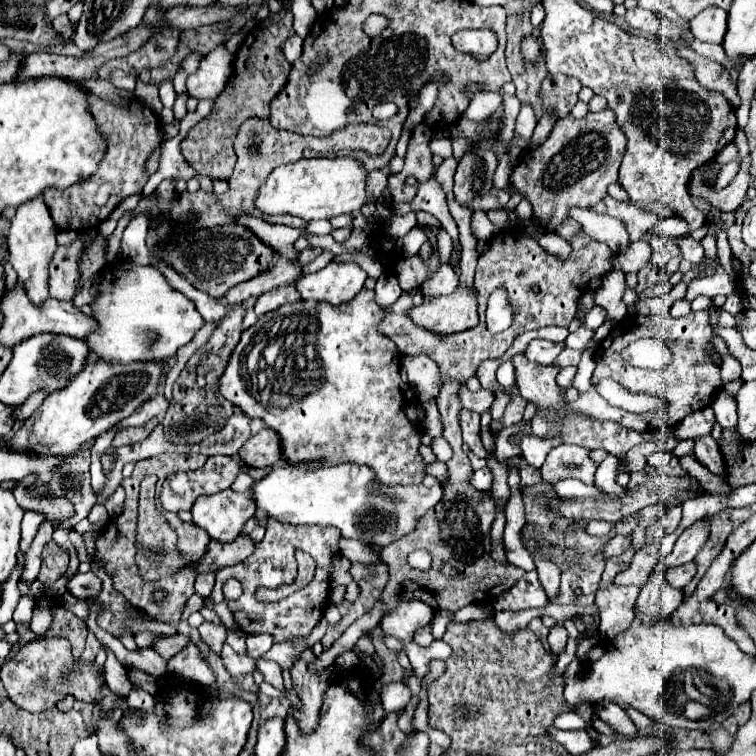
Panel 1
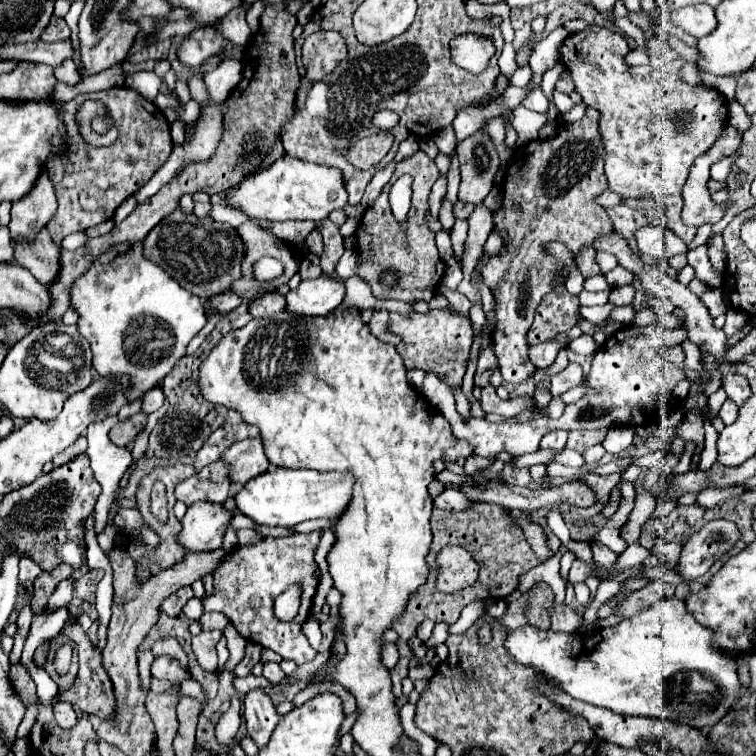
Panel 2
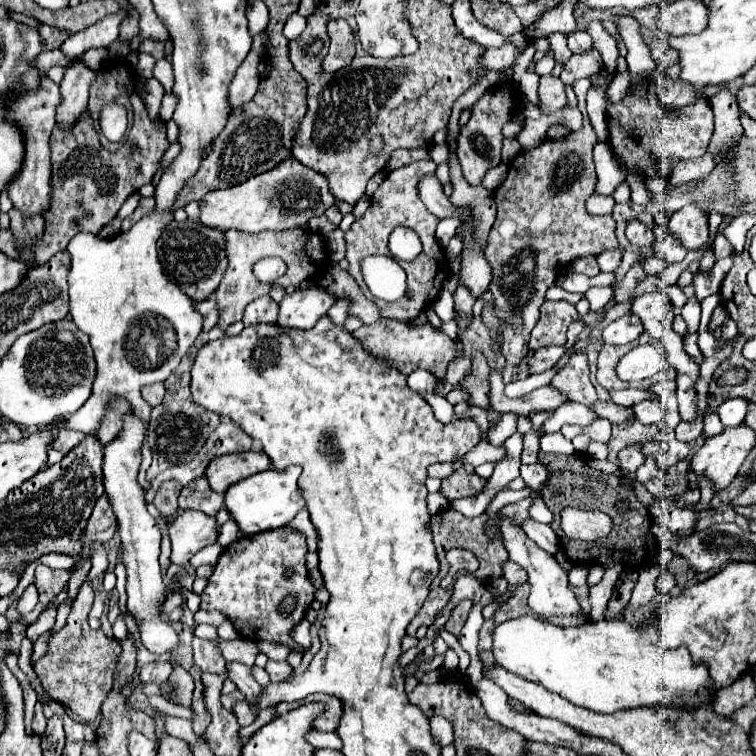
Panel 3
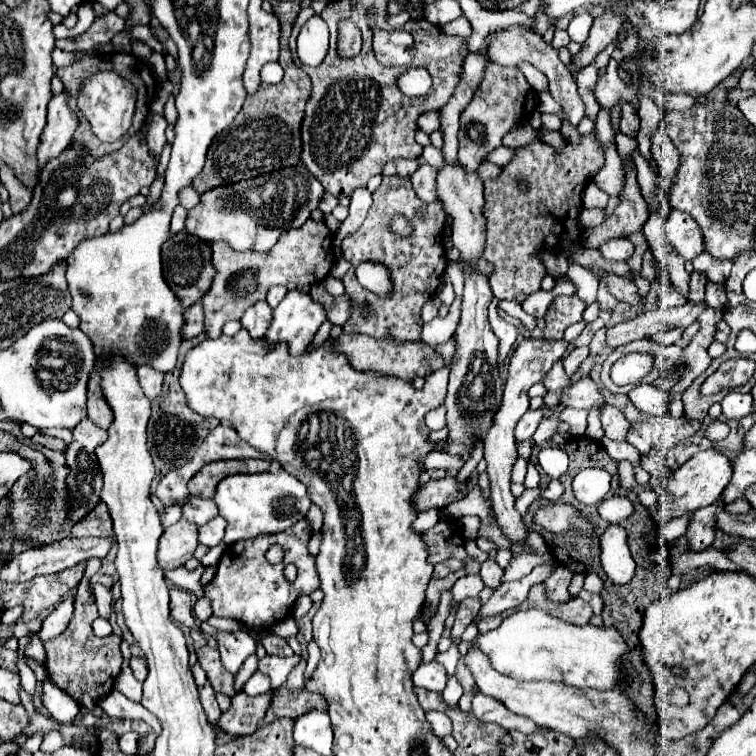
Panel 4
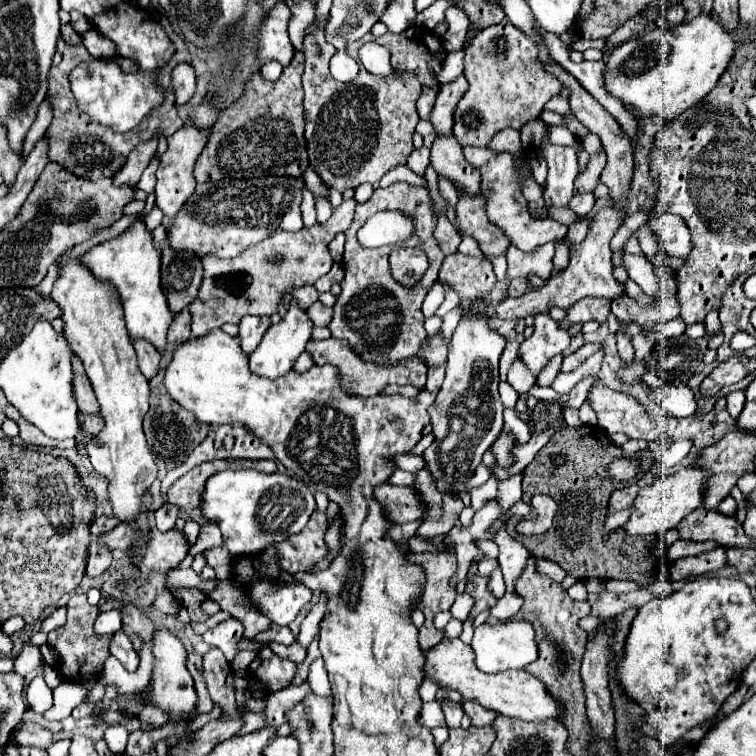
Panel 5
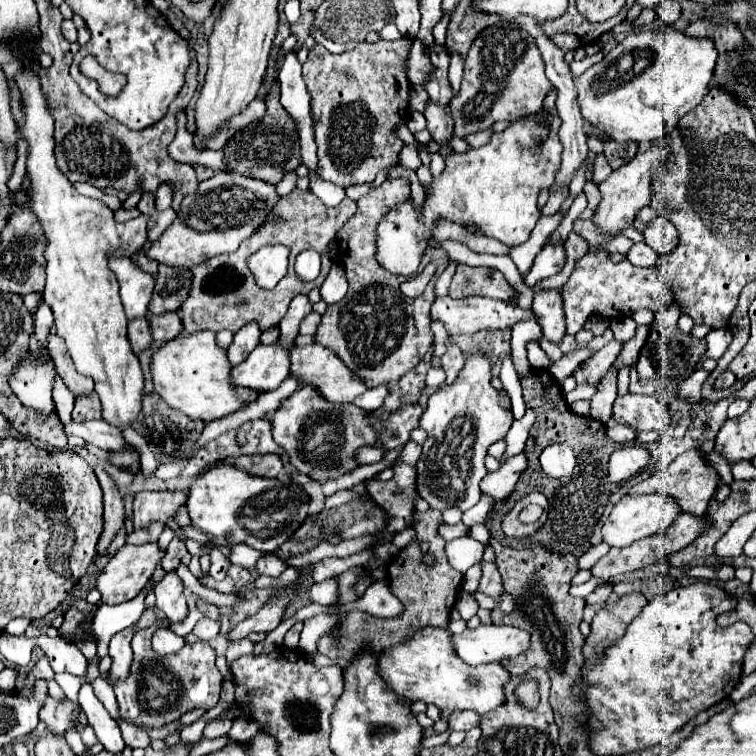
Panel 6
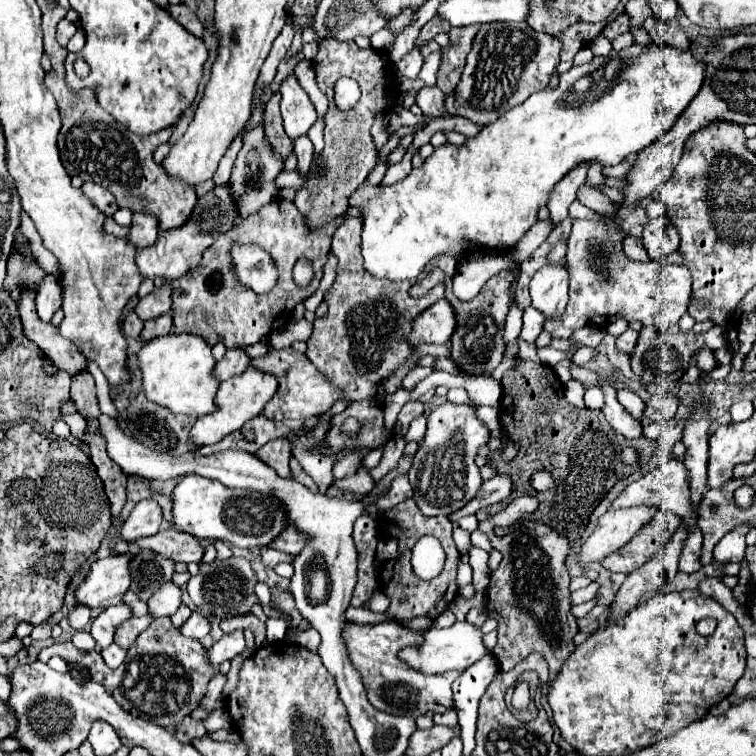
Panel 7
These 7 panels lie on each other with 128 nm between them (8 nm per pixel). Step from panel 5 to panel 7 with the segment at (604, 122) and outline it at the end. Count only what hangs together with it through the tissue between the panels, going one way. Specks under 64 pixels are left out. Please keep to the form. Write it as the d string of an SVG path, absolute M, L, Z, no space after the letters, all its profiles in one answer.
M636 154L628 156L626 160L622 160L620 164L612 166L612 168L604 168L604 174L608 174L608 176L614 176L614 178L622 178L622 176L626 176L626 174L632 170L634 162L636 162Z

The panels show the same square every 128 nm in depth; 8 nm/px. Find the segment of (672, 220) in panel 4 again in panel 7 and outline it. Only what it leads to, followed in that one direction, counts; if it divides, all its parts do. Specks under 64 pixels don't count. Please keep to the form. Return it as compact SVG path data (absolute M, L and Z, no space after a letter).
M666 216L650 220L644 228L642 240L644 240L644 248L648 250L650 260L664 258L664 256L676 252L680 246L680 236L678 236L674 224Z

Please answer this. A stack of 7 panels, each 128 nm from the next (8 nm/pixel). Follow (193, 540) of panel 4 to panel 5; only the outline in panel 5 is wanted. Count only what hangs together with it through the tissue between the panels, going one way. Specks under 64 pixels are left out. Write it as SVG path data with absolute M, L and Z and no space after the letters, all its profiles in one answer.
M152 528L148 536L148 546L140 560L136 560L136 568L140 570L140 574L166 574L170 568L176 568L184 560L186 552L188 544L180 530L160 532Z

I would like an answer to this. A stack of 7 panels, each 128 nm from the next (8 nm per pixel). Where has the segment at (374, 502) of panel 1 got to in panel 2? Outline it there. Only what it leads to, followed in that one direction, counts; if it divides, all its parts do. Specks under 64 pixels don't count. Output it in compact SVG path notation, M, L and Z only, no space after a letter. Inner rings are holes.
M274 468L248 480L242 490L236 492L236 508L256 524L266 526L296 526L304 520L326 518L334 520L348 506L352 494L352 476L338 472L316 472L316 470L290 470ZM446 488L438 498L436 498L438 508L442 510L452 510L452 512L464 512L472 506L472 502L456 488Z

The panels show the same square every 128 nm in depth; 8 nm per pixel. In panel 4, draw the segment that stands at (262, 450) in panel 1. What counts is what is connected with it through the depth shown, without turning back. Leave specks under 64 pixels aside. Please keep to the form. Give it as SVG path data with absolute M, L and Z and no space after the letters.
M218 460L212 464L206 464L198 474L194 474L188 482L188 494L198 498L212 498L212 492L216 492L216 484L224 476L232 474L256 474L256 472L268 472L270 460Z

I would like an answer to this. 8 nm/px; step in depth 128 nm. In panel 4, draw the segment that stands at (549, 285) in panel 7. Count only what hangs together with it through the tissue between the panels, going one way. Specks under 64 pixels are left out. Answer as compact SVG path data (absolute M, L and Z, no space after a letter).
M524 338L512 358L510 358L510 368L508 368L508 380L504 386L504 396L502 396L502 406L494 416L494 424L488 432L488 436L484 438L484 458L488 462L488 476L490 476L490 490L492 490L492 504L494 504L494 512L498 518L500 528L504 530L504 534L514 542L510 552L512 554L520 554L520 552L530 552L522 542L528 534L528 530L522 524L522 516L516 512L514 502L516 498L512 496L510 490L510 474L512 468L518 460L518 452L516 452L516 440L514 440L514 428L518 424L518 420L522 418L524 412L528 412L530 408L530 398L528 398L528 388L536 382L540 382L544 378L544 374L552 368L552 364L560 358L564 358L568 352L568 342L566 340L546 340L546 338Z

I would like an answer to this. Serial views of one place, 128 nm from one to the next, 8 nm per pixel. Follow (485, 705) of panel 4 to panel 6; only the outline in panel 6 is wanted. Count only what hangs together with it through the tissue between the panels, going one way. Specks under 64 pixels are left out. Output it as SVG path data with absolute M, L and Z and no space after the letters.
M456 710L456 712L450 716L448 730L450 730L450 732L456 732L456 730L468 732L470 728L478 726L478 722L480 722L480 714L478 714L478 712L474 712L474 710Z

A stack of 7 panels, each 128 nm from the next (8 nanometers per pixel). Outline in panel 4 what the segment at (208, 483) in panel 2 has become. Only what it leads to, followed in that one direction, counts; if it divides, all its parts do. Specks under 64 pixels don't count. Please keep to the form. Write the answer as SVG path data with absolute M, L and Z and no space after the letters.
M188 496L184 506L182 506L182 518L188 520L190 524L196 524L196 526L206 524L214 516L218 516L218 512L216 512L216 502L212 498L208 498L208 500L192 500Z

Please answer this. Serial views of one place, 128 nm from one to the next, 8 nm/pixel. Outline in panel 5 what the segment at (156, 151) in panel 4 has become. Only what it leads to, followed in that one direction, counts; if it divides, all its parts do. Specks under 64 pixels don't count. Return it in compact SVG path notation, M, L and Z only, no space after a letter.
M152 158L150 164L148 164L148 168L144 170L140 182L138 182L138 188L140 188L140 190L144 190L144 192L148 192L148 194L154 192L154 186L156 186L156 176L154 176L154 174L156 174L156 168L158 168L158 160Z

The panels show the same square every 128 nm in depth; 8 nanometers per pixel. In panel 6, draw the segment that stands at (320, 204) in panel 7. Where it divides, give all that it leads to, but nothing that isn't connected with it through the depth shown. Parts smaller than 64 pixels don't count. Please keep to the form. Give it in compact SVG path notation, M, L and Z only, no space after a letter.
M400 38L396 42L386 42L386 40L380 40L376 44L368 44L368 42L362 42L358 44L352 52L342 52L342 54L330 54L326 48L322 46L314 46L308 54L308 62L302 66L302 76L304 76L304 82L308 86L308 92L312 96L312 116L314 116L314 122L316 122L316 144L318 144L318 166L316 166L316 174L326 180L326 182L332 182L340 188L348 188L348 186L354 186L354 184L364 184L364 182L374 182L376 174L386 168L386 166L394 166L398 164L398 152L402 150L402 142L392 134L392 130L402 124L406 120L406 112L408 112L408 90L410 90L410 82L408 82L408 76L406 76L406 70L404 70L404 62L406 62L406 56L410 52L410 40L406 38Z

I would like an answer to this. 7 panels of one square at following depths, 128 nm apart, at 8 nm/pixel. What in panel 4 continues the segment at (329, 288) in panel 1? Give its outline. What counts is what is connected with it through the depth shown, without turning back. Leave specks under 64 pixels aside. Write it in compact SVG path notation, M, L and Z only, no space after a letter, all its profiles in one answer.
M290 290L286 298L274 308L274 320L264 334L264 342L270 348L274 348L278 342L286 342L288 352L298 356L308 348L324 320L324 306L316 304L310 294L302 290Z

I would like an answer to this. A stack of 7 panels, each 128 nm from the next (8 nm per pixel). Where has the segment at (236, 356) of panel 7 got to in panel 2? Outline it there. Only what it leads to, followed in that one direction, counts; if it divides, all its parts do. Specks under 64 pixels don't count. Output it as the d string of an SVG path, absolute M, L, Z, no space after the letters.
M278 292L264 294L262 298L252 302L248 312L252 314L252 318L264 318L264 316L274 316L278 312L284 312L284 296Z

